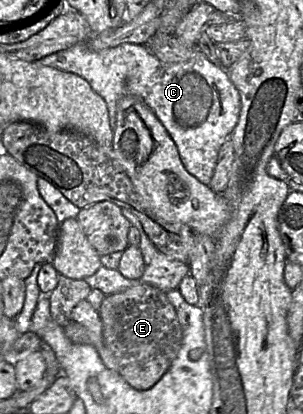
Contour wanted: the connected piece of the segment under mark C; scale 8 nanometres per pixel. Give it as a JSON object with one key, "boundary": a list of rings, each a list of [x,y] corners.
{"boundary":[[[83,41],[34,63],[84,78],[105,100],[112,127],[116,123],[119,101],[129,95],[140,98],[175,142],[186,170],[209,186],[220,148],[231,137],[239,120],[241,98],[227,70],[212,63],[200,50],[187,61],[163,63],[145,44],[123,43],[97,51]]]}

